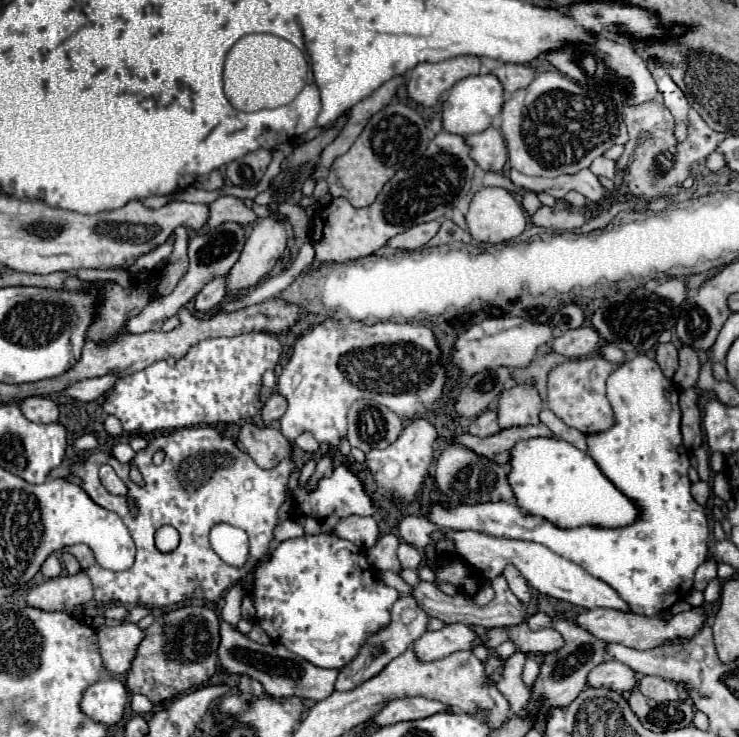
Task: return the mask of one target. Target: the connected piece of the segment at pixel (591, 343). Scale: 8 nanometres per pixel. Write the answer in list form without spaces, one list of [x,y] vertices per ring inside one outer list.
[[[574,328],[574,330],[566,330],[558,336],[554,336],[554,340],[550,342],[550,348],[562,356],[568,358],[582,358],[588,356],[590,352],[594,352],[600,346],[600,336],[594,328]]]

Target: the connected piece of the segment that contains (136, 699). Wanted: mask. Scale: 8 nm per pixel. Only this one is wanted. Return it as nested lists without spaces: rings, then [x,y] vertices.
[[[133,694],[130,698],[130,707],[136,714],[143,715],[148,713],[153,706],[150,700],[141,694]]]

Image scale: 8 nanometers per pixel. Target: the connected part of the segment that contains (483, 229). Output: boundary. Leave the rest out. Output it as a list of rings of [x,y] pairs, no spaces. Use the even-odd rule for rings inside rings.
[[[484,186],[472,194],[470,208],[466,212],[466,224],[474,240],[498,244],[498,242],[508,242],[518,234],[522,234],[522,230],[526,228],[526,216],[522,206],[512,198],[512,194],[506,188]]]

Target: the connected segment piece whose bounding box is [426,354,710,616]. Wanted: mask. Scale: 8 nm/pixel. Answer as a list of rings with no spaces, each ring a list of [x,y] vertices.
[[[638,354],[620,364],[608,376],[606,386],[616,424],[610,432],[588,436],[586,452],[594,456],[606,478],[640,506],[636,524],[614,530],[594,526],[560,530],[538,516],[526,516],[522,508],[506,502],[432,504],[426,518],[440,528],[478,530],[490,536],[540,542],[612,586],[630,610],[652,616],[670,610],[674,602],[692,590],[694,572],[708,556],[710,530],[704,508],[690,494],[690,454],[682,444],[682,412],[674,382],[664,376],[656,360]]]

